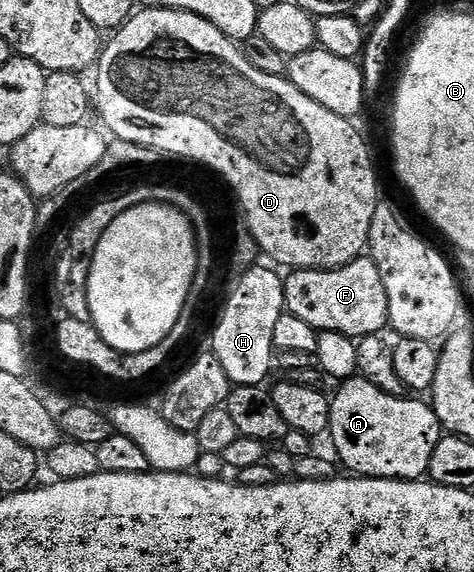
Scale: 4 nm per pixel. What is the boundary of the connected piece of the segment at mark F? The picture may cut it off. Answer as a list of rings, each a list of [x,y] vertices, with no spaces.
[[[358,257],[350,264],[333,270],[292,270],[289,275],[284,278],[284,305],[287,313],[298,316],[298,320],[306,320],[310,328],[318,332],[338,332],[359,340],[368,334],[380,334],[388,326],[386,290],[382,288],[382,278],[378,276],[378,268],[371,257]]]

